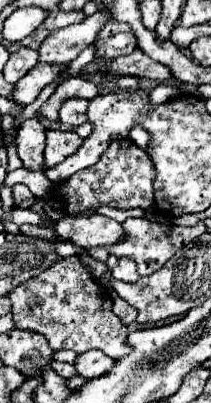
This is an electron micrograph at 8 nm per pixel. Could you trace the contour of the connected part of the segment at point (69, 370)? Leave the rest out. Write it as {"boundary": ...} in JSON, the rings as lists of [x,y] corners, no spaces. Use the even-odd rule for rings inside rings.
{"boundary":[[[53,361],[51,367],[53,367],[61,377],[65,377],[65,379],[71,379],[71,377],[77,377],[77,375],[79,375],[79,373],[75,371],[75,365],[71,365],[71,363],[59,363],[59,361]]]}

